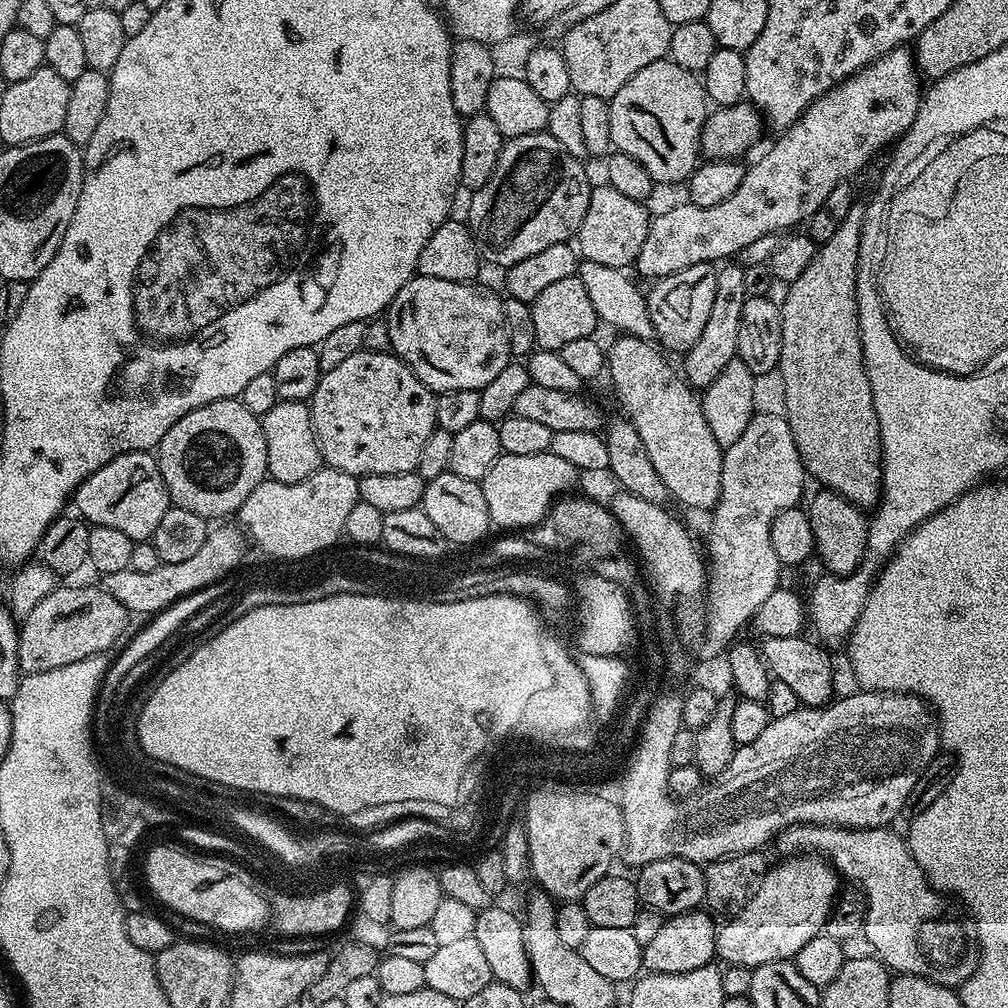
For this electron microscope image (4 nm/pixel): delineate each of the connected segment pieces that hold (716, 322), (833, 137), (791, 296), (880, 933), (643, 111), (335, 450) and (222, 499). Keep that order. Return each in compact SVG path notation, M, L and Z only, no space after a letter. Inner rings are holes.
M724 262L716 268L716 281L714 282L714 306L710 306L710 318L706 318L706 326L702 329L702 338L698 338L698 342L694 342L694 346L690 346L690 350L683 353L684 368L682 367L682 375L687 380L689 386L693 390L703 390L710 386L710 382L714 382L714 378L718 378L718 374L722 374L722 369L729 362L737 359L736 351L738 350L738 322L742 318L742 306L746 299L746 274L744 268L736 262Z
M908 46L890 50L874 63L867 64L861 72L847 76L841 84L835 84L829 92L819 96L790 127L783 129L776 145L765 156L758 157L752 165L749 163L745 167L742 183L734 194L730 194L730 198L726 198L726 202L718 202L718 206L694 206L681 202L657 216L655 213L648 225L646 242L642 242L642 250L636 259L635 271L659 278L686 270L686 266L724 262L739 257L742 246L747 246L749 242L785 233L795 229L792 228L795 224L803 225L819 208L827 205L834 186L851 181L851 176L862 171L871 162L872 156L899 141L908 131L920 109L920 83L922 77L916 58L913 49Z
M853 202L850 214L838 221L834 235L817 247L814 258L798 278L787 285L788 292L780 304L782 318L782 350L778 376L784 379L784 408L804 463L805 473L827 491L842 494L850 503L865 510L875 509L884 488L882 446L879 438L878 414L867 370L864 368L862 342L859 338L856 275L860 261L860 243L864 225L865 205Z
M793 824L791 828L784 829L778 836L775 837L774 844L784 851L784 854L796 854L801 850L815 850L819 855L825 857L829 864L836 869L837 873L845 881L853 880L856 885L862 889L862 895L866 901L864 910L864 931L863 939L868 939L868 944L873 953L882 961L885 968L896 974L906 976L917 976L918 978L926 978L935 984L941 984L947 988L959 989L961 984L964 984L974 974L974 970L980 961L980 938L976 935L976 922L967 915L959 916L962 912L961 905L955 899L949 898L945 893L935 889L928 883L928 877L924 875L924 871L918 866L918 862L912 857L912 851L908 849L905 837L900 836L896 832L892 832L891 827L887 828L837 828L827 824Z
M671 58L650 62L638 70L610 99L610 138L615 151L630 154L634 162L646 166L650 178L657 185L687 181L696 169L700 151L700 135L710 115L710 101L704 94L701 77L682 70Z
M361 350L350 354L346 362L321 375L310 401L312 425L323 463L349 472L354 477L370 474L415 472L422 458L422 446L436 429L436 396L431 388L408 369L408 365L391 351Z
M236 398L215 400L174 422L174 426L166 430L166 438L162 438L158 459L171 503L177 508L194 510L194 514L205 518L239 513L242 502L246 502L246 498L250 498L253 490L268 476L266 438L261 417L250 414L250 410L246 410L246 406Z

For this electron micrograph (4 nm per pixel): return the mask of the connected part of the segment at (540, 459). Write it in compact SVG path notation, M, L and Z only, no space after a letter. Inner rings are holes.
M550 450L542 454L501 454L482 481L488 519L495 527L497 524L506 528L502 530L531 529L547 516L549 508L571 489L568 487L576 479L576 468Z

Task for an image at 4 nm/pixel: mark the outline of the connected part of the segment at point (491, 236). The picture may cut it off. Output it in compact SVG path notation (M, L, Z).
M546 130L508 140L500 151L489 181L471 193L472 201L468 204L466 223L472 229L481 261L488 263L489 260L500 270L506 270L550 246L569 243L582 226L582 218L586 218L586 206L590 206L590 194L594 187L593 181L588 181L584 166L581 160L566 154L566 150L562 150L562 146L558 146Z

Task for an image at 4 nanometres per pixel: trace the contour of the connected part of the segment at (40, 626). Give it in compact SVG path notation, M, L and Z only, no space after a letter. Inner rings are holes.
M96 586L96 588L53 587L52 592L46 594L42 598L42 602L38 602L38 606L34 606L28 611L27 616L23 617L22 623L19 625L18 662L21 673L31 674L58 670L62 666L82 662L82 658L107 653L109 651L107 648L123 634L128 619L130 619L128 609L124 608L122 602L118 602L118 598L111 596L102 586Z

